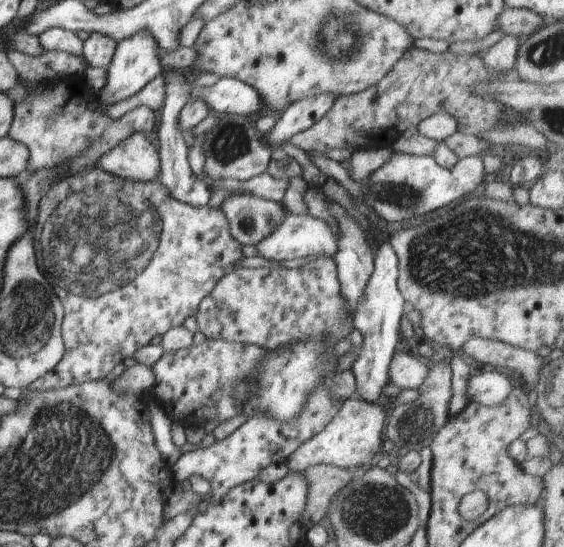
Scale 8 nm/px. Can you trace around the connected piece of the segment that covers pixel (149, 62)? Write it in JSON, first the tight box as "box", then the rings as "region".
{"box":[98,30,162,105],"region":[[[142,30],[117,42],[117,46],[108,67],[106,85],[99,90],[98,103],[112,105],[138,93],[151,79],[162,73],[157,39],[148,31]]]}

